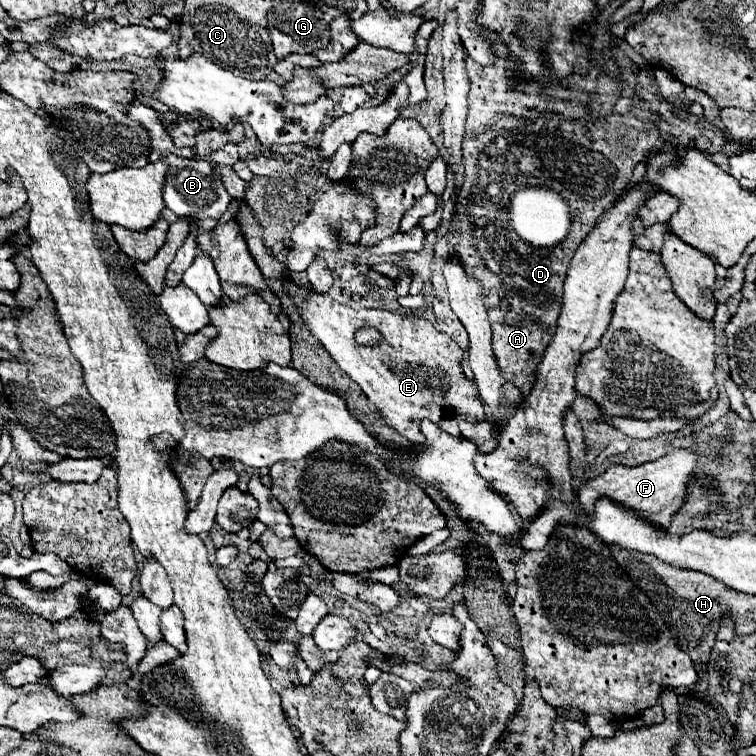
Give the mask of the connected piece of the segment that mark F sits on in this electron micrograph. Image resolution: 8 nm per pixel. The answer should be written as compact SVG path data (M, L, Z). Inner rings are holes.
M674 449L668 455L652 461L652 463L644 463L638 467L624 467L624 465L612 465L610 469L606 469L600 477L586 481L584 485L578 487L578 499L580 505L586 513L592 513L594 509L594 501L602 495L638 511L640 515L648 517L650 521L656 521L656 525L660 525L662 529L666 529L666 525L672 521L672 517L682 509L682 505L686 503L686 495L688 495L688 487L692 477L696 475L696 465L698 465L698 453L690 451L690 449Z

